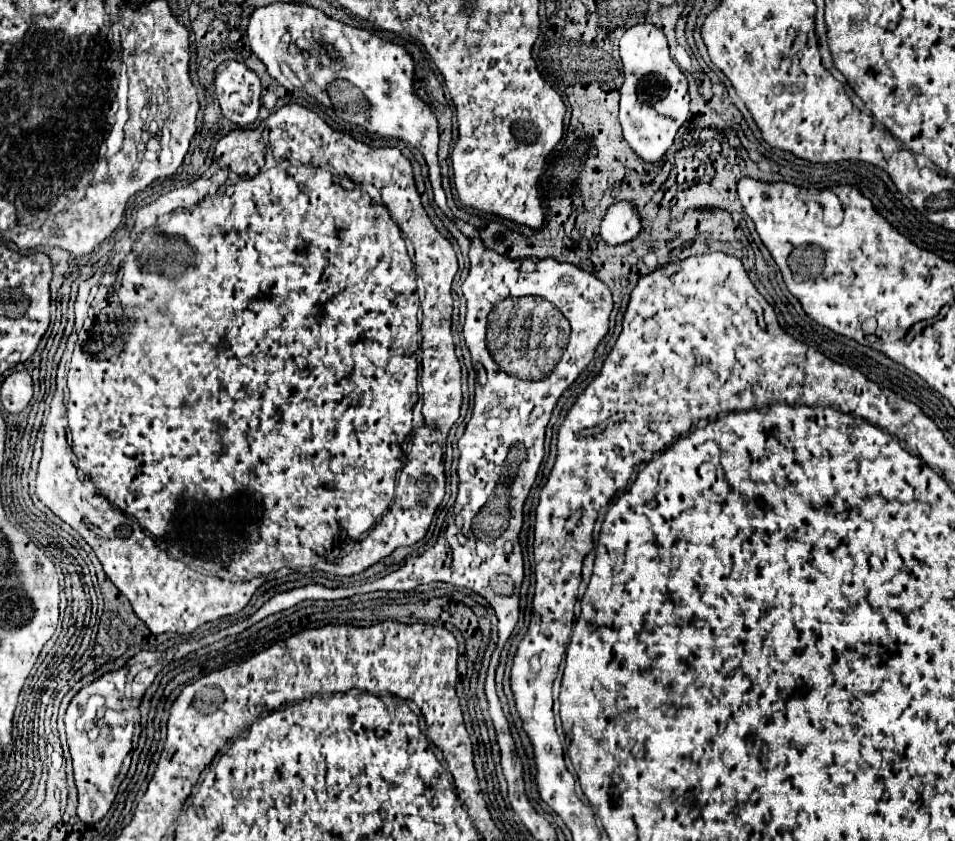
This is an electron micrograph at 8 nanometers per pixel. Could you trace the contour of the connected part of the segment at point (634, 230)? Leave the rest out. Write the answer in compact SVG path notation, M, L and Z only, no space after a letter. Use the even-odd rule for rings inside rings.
M625 203L613 205L601 223L601 237L609 245L627 243L633 237L637 237L639 231L641 231L641 221L637 213Z

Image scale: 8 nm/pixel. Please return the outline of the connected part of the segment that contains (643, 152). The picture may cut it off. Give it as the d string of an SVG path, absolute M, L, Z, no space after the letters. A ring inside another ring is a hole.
M635 25L627 29L619 41L619 53L623 63L623 85L619 89L623 137L639 157L659 159L671 147L679 127L689 115L687 79L669 57L667 39L655 25Z

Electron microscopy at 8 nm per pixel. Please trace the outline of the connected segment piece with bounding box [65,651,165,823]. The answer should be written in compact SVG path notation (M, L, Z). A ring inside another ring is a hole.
M139 651L135 657L131 657L127 661L127 665L119 671L113 671L113 673L105 673L101 679L93 681L91 685L87 685L85 689L81 689L69 703L67 707L67 713L65 713L65 733L67 733L67 745L69 745L69 751L71 751L71 759L73 759L73 775L75 775L75 787L77 787L77 793L79 793L79 805L77 805L77 815L83 823L99 823L115 795L117 795L117 789L121 785L121 781L125 779L125 773L129 771L129 765L131 765L131 751L133 751L133 737L137 735L139 731L139 719L141 719L141 713L139 713L139 703L147 691L147 687L155 681L157 673L165 667L165 653L151 653L151 651ZM105 709L115 709L115 711L123 711L125 717L127 717L127 727L125 729L115 729L115 731L107 731L105 733L101 731L101 727L97 725L99 719L103 717ZM93 729L99 729L99 735L97 737L91 737L91 731Z

